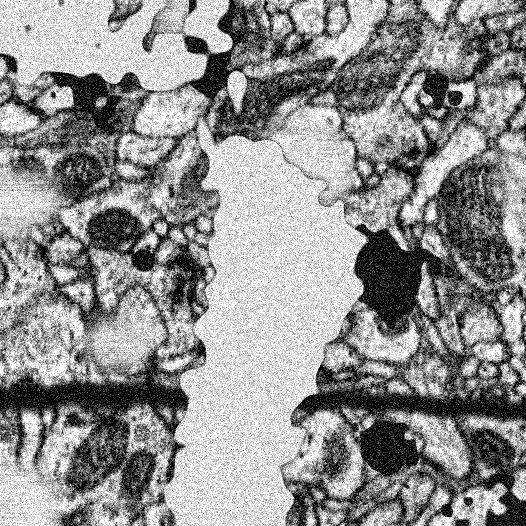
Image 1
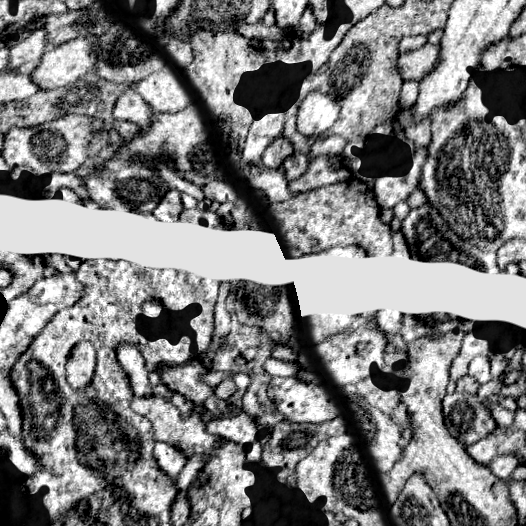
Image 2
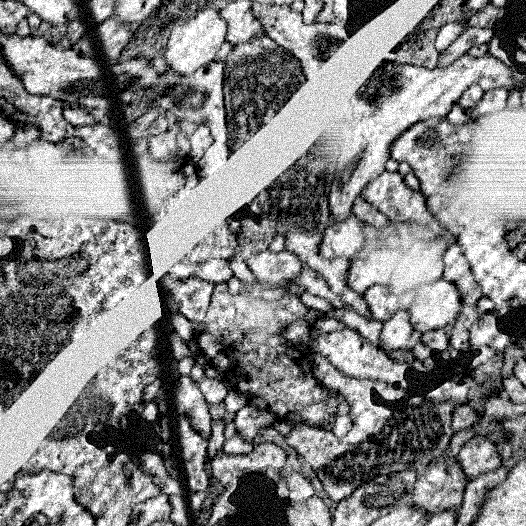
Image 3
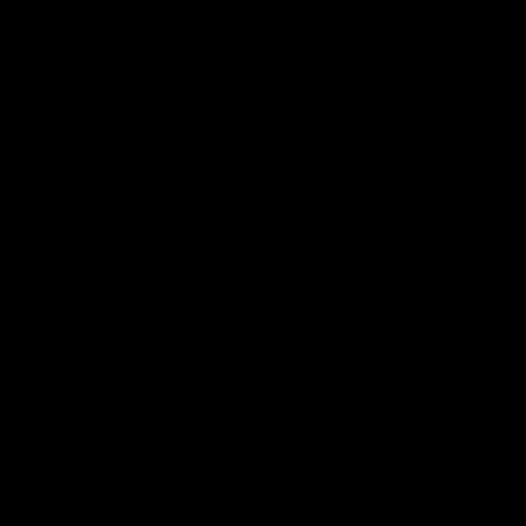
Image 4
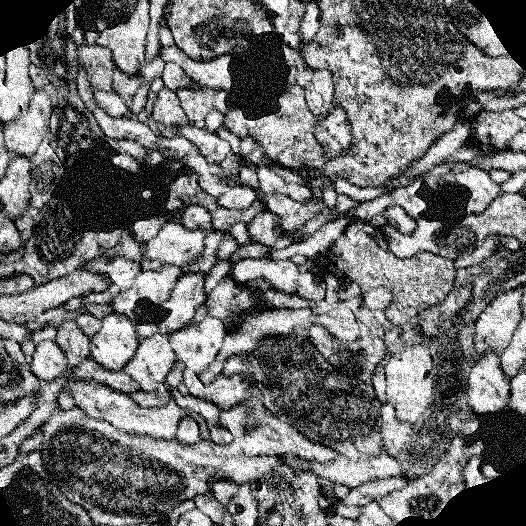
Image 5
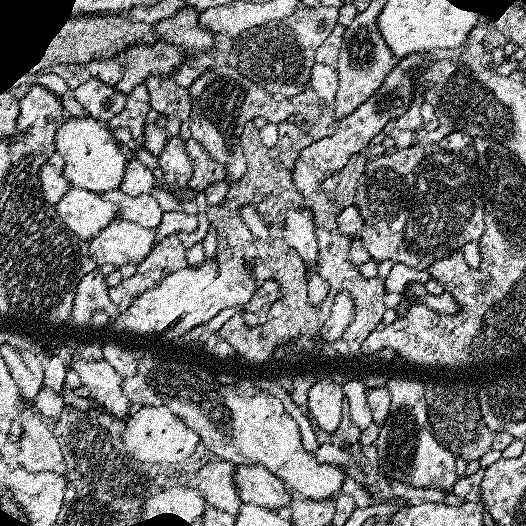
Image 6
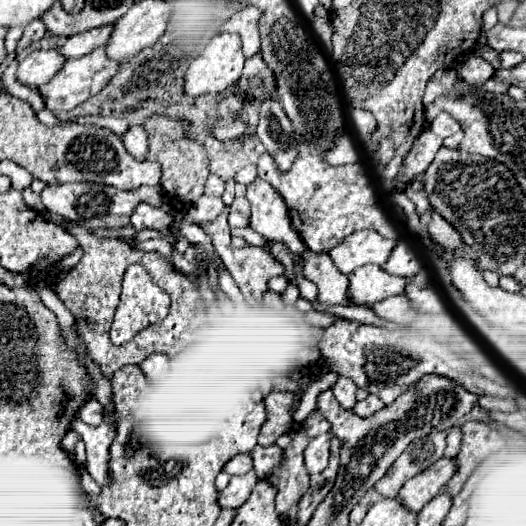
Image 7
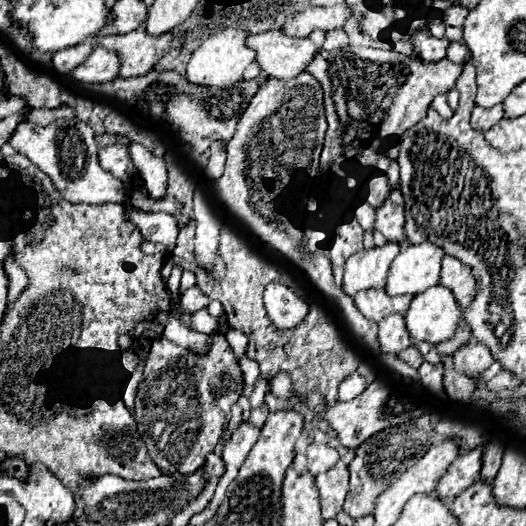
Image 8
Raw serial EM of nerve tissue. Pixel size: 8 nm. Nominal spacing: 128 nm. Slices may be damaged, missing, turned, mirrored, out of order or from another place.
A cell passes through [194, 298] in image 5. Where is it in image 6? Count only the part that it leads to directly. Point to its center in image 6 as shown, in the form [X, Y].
[121, 241]

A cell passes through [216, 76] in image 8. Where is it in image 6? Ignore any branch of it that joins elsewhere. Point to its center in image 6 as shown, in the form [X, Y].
[152, 433]

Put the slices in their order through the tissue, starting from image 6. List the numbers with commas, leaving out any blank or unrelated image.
6, 8, 3, 5, 7, 1, 2

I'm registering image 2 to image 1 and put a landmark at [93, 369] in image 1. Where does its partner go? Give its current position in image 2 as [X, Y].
[101, 354]

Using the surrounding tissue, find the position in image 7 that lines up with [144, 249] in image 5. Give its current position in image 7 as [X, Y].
[374, 312]

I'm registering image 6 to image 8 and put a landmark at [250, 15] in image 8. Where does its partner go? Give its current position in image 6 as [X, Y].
[131, 454]

